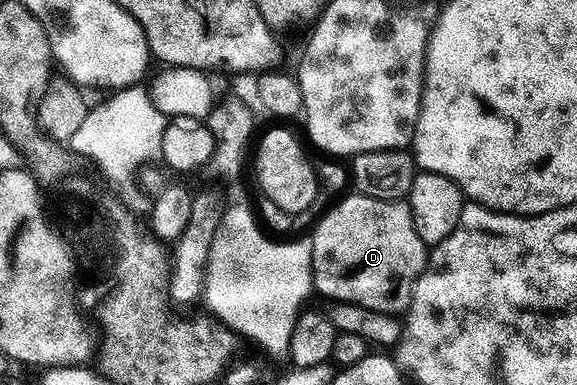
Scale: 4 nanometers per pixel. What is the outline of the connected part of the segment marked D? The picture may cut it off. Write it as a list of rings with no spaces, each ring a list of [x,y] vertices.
[[[351,195],[345,200],[337,199],[311,229],[312,287],[317,293],[329,296],[332,302],[357,304],[360,308],[369,308],[375,312],[403,313],[412,298],[413,285],[428,262],[429,249],[422,238],[418,238],[418,230],[414,230],[414,218],[407,203]]]

